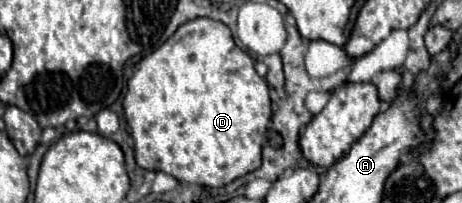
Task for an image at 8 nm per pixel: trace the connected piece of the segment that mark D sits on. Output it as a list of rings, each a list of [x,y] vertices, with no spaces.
[[[199,18],[199,20],[191,20],[187,24],[181,24],[177,28],[177,32],[161,46],[157,48],[153,54],[145,56],[133,70],[133,76],[127,82],[127,94],[123,98],[123,110],[125,110],[125,120],[131,128],[133,140],[135,140],[135,160],[141,168],[145,170],[161,170],[173,178],[177,178],[179,182],[187,182],[187,184],[201,184],[201,186],[225,186],[229,182],[233,182],[239,176],[245,176],[249,172],[253,172],[255,168],[261,166],[261,144],[265,140],[267,134],[267,122],[271,120],[271,98],[269,98],[269,84],[255,72],[253,66],[253,58],[243,52],[231,36],[231,30],[219,22],[219,20],[211,20],[211,18]]]

